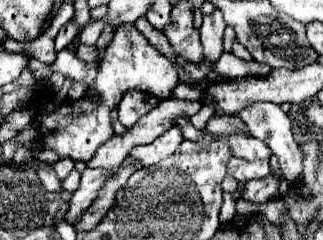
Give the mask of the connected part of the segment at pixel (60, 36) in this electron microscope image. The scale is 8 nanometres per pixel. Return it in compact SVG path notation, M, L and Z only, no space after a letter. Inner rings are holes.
M70 21L70 23L66 23L66 25L60 29L60 33L57 34L55 39L56 53L70 45L77 35L78 25L76 25L76 23L72 23L72 21Z

